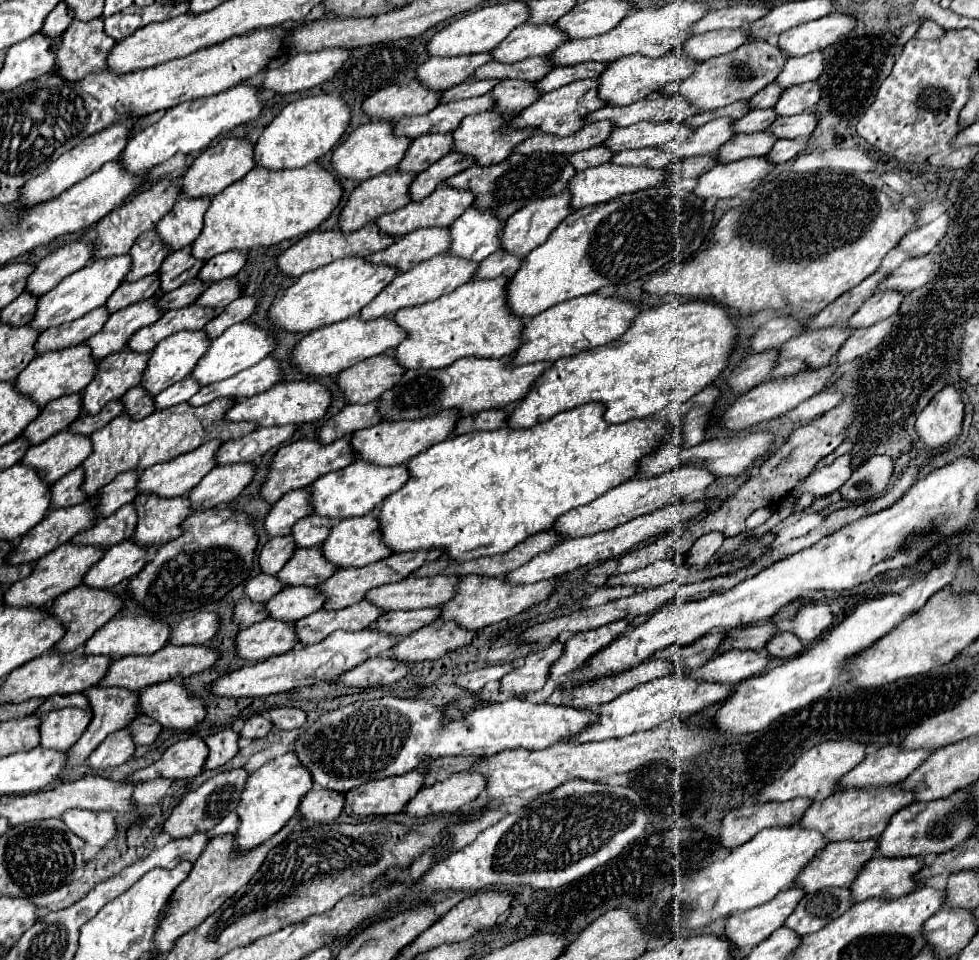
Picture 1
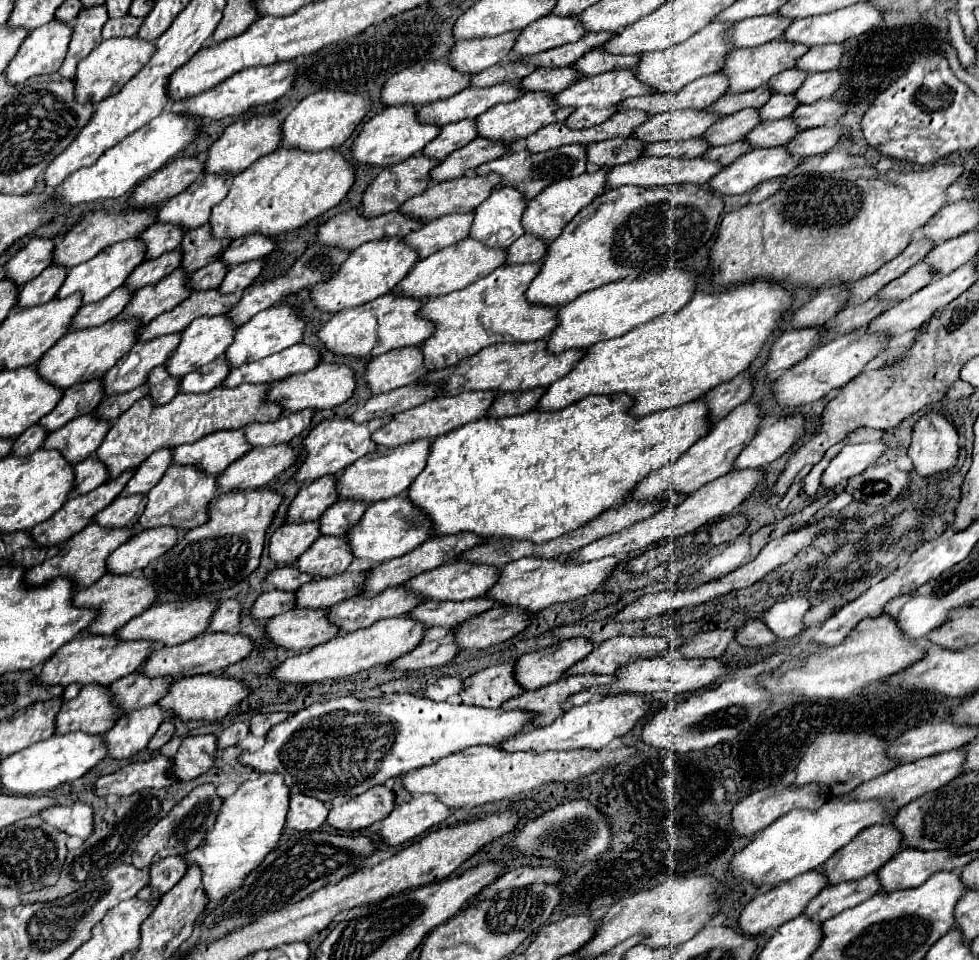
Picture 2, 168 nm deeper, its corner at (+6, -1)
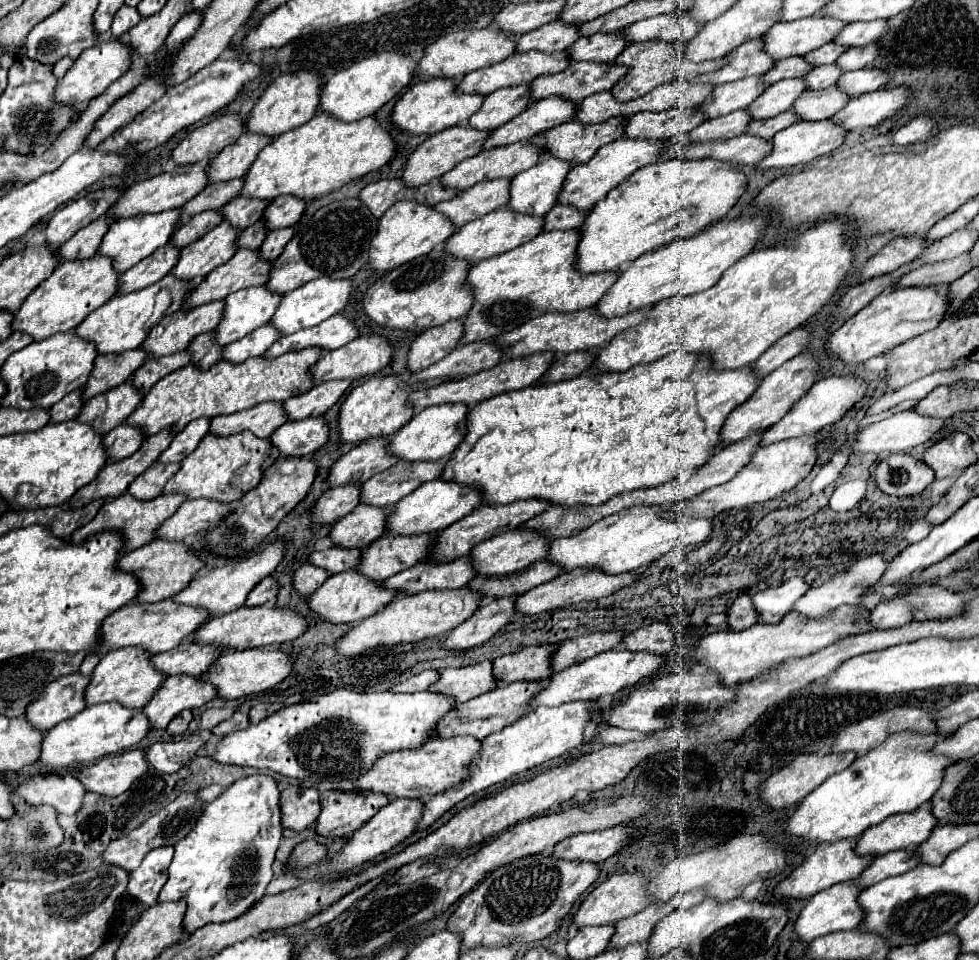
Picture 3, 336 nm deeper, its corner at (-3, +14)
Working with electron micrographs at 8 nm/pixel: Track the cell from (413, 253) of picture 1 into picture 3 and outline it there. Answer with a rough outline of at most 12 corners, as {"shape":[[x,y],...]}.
{"shape":[[486,179],[438,203],[460,229],[508,201],[510,179]]}

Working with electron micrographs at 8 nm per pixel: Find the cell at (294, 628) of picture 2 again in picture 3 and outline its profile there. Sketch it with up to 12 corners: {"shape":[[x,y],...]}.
{"shape":[[358,571],[332,575],[310,607],[326,621],[360,623],[400,593]]}

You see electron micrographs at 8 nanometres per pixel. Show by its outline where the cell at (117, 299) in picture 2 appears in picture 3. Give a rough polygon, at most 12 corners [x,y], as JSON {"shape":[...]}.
{"shape":[[170,243],[120,275],[118,295],[160,281],[176,265]]}

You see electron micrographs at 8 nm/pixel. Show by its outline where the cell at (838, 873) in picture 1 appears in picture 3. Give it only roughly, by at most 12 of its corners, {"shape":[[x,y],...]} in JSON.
{"shape":[[932,803],[898,813],[860,837],[856,849],[882,855],[918,847],[938,819]]}

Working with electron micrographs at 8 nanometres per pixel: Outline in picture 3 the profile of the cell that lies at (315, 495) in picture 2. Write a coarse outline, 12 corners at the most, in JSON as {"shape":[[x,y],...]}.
{"shape":[[374,437],[342,455],[330,485],[364,483],[392,467],[388,437]]}

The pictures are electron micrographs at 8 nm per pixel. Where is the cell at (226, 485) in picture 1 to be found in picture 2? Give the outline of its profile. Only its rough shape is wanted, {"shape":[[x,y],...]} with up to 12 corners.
{"shape":[[289,444],[251,448],[217,476],[229,492],[265,486],[291,466]]}

